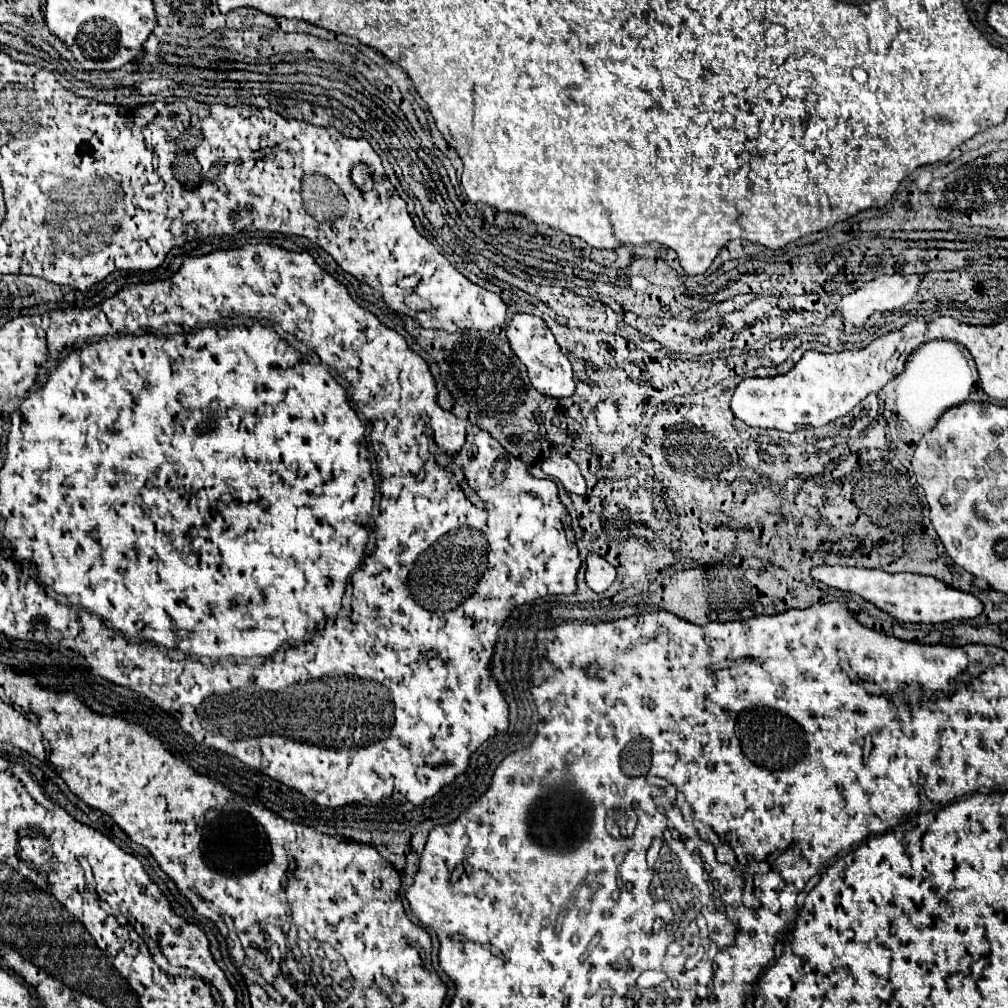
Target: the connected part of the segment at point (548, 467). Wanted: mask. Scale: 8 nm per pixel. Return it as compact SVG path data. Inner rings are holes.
M551 454L543 460L543 472L551 478L559 480L567 490L585 490L585 478L579 466L561 454Z

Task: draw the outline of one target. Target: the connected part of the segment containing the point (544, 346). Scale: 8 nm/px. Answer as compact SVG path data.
M531 314L513 316L513 320L507 324L507 340L509 340L509 346L515 352L515 356L527 366L529 380L531 380L531 384L537 392L541 392L545 396L551 396L551 398L573 396L575 382L573 382L571 362L561 352L561 348L557 346L551 330L547 328L547 324L541 318L531 316Z

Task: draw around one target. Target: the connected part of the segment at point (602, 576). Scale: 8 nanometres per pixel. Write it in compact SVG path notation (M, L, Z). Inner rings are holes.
M589 554L587 556L587 568L585 568L585 580L587 580L587 586L597 592L597 594L603 594L617 578L617 572L615 568L603 560L601 556L597 554Z

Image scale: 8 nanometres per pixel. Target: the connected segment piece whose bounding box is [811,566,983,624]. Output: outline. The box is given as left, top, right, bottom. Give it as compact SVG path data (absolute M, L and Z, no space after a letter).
M817 566L811 570L811 578L817 582L823 582L825 586L833 586L839 590L855 592L863 600L871 602L891 618L897 618L899 622L907 624L939 624L949 620L963 620L963 618L975 618L981 614L983 604L971 596L963 594L959 590L953 590L945 582L933 578L933 576L921 576L921 574L889 574L883 570L865 570L865 568L847 568L847 566Z

